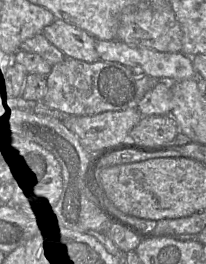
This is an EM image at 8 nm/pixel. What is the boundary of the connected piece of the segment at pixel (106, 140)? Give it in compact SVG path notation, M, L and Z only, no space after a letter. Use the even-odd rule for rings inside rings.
M130 108L122 111L106 111L91 116L65 116L60 120L78 137L81 145L89 153L93 153L128 139L130 130L139 122L141 116L137 108Z

